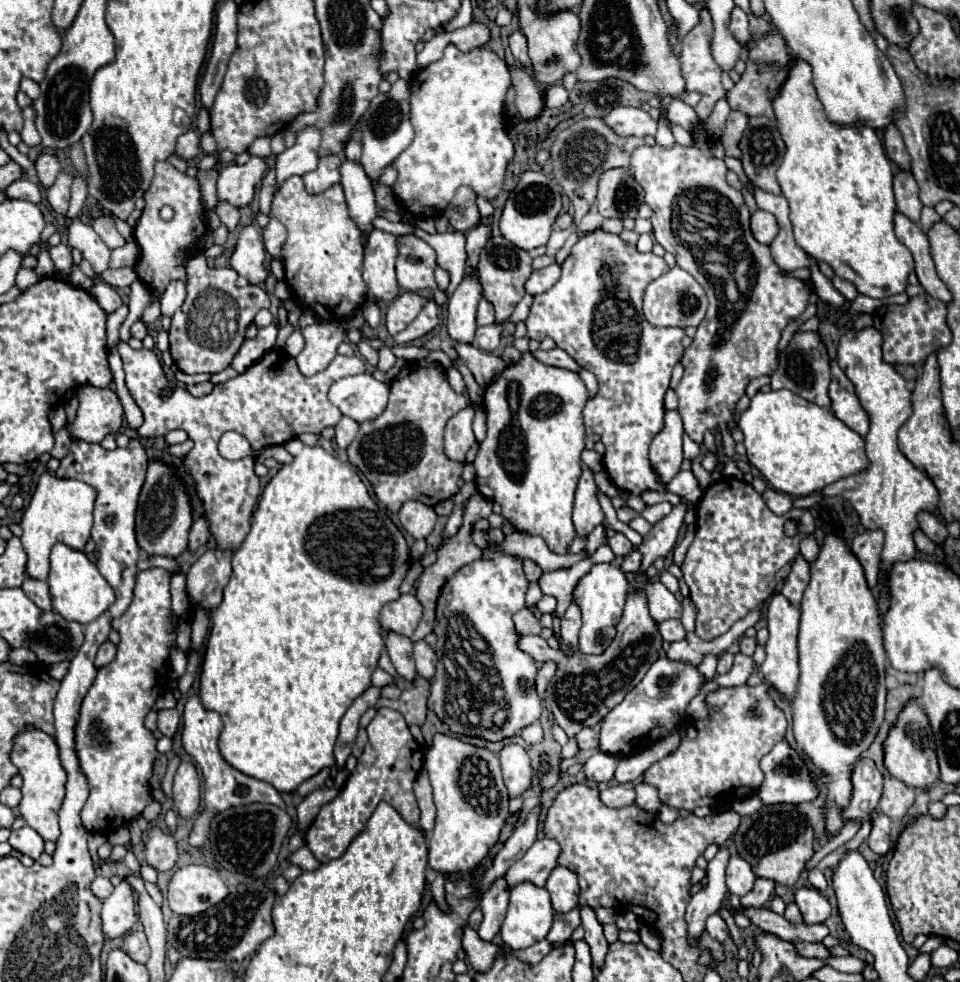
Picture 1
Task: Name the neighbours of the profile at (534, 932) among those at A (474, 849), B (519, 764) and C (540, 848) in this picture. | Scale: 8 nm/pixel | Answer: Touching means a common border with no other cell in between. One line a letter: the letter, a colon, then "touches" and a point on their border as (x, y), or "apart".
A: apart
B: apart
C: touches (528, 881)

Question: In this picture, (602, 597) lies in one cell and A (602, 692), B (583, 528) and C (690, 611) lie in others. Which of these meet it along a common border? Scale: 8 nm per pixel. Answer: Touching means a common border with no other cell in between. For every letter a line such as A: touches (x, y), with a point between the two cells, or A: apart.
A: touches (613, 633)
B: apart
C: apart

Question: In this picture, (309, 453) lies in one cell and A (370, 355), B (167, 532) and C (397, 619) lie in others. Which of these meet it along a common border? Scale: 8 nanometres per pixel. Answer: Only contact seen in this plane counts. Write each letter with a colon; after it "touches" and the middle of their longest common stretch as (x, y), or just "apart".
A: apart
B: apart
C: touches (382, 608)

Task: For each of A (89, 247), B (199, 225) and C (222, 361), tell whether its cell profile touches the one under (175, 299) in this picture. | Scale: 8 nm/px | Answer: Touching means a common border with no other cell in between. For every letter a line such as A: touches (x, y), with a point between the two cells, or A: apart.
A: apart
B: touches (171, 281)
C: touches (182, 302)

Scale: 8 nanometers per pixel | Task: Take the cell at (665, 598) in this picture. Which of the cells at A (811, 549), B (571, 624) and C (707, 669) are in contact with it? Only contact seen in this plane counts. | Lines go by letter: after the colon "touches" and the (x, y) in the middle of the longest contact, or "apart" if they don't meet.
A: apart
B: apart
C: apart

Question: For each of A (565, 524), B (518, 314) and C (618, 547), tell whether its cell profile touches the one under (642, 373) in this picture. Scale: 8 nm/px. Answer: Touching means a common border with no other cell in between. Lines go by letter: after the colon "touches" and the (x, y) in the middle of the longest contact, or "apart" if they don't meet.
A: touches (583, 417)
B: touches (529, 308)
C: apart

